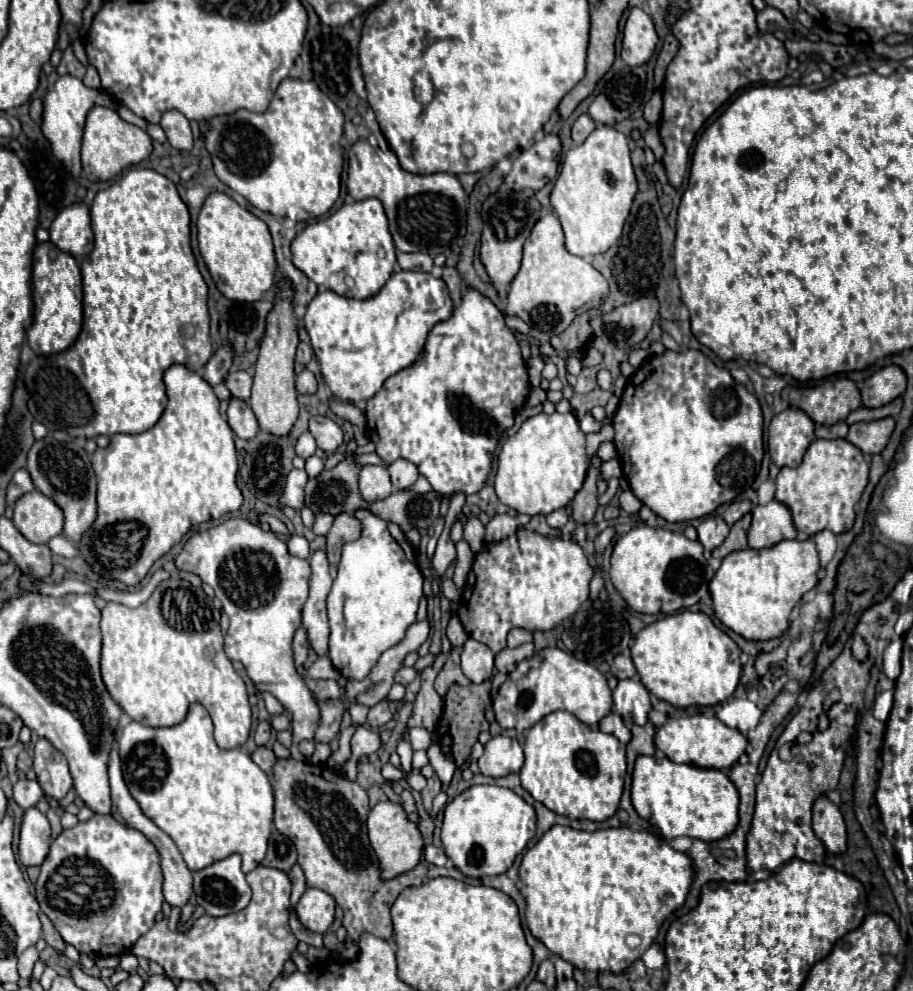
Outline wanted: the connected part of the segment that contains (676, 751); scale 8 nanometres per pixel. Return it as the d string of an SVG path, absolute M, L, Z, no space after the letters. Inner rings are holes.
M703 713L681 718L669 718L657 732L655 732L655 746L665 752L671 762L679 764L693 764L699 768L731 768L747 748L747 738L735 730L725 726L715 716L707 718Z

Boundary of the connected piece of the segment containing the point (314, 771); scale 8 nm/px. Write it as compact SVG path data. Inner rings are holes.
M277 758L273 768L273 788L275 788L275 828L285 834L299 852L299 866L305 872L307 886L321 888L329 892L337 904L343 908L343 928L347 930L347 940L357 942L363 932L381 936L383 940L391 940L393 936L393 924L389 916L389 908L403 888L409 886L421 886L423 878L427 874L425 864L417 864L413 870L405 872L403 876L395 878L393 882L381 882L379 878L379 862L375 858L375 852L367 840L367 814L369 814L369 798L367 792L357 784L349 782L343 776L333 772L333 778L323 766L313 766L305 762L297 762L293 758Z

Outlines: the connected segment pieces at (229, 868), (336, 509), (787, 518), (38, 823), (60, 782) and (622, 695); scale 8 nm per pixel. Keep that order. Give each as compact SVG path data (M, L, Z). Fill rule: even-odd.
M233 854L225 860L219 860L203 870L197 870L193 874L193 892L197 896L197 904L205 908L205 914L209 916L225 916L231 912L243 910L251 902L251 888L245 880L245 874L241 872L241 856Z
M343 460L335 468L325 470L321 476L307 482L305 504L313 512L329 512L335 516L367 508L369 504L359 496L357 474L359 466L353 460Z
M777 500L765 506L757 506L753 510L753 522L747 538L753 550L775 546L781 540L795 540L797 530L793 526L791 512Z
M37 808L25 810L21 824L21 842L19 842L19 860L25 868L41 866L45 854L51 846L51 828L45 814Z
M39 738L35 744L33 770L45 794L57 800L61 800L73 786L65 756L57 748L53 748L53 744L47 738Z
M629 678L629 680L619 680L617 688L613 690L613 708L625 724L631 726L645 726L649 720L649 710L651 710L651 700L647 688L641 684L639 678Z

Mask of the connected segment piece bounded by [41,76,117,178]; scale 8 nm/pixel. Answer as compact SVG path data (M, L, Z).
M61 76L55 82L53 90L45 96L45 102L43 102L45 104L45 112L43 112L43 124L41 124L43 136L51 144L51 154L67 168L67 172L73 178L79 178L79 174L81 174L79 152L81 152L81 134L83 134L83 126L85 126L85 116L99 102L109 104L111 110L117 110L117 102L109 94L105 94L103 90L87 88L75 76Z

